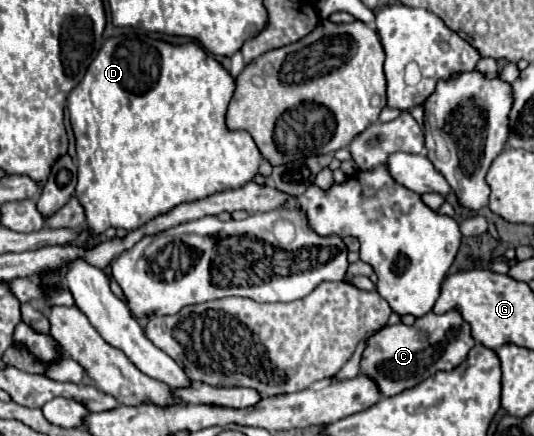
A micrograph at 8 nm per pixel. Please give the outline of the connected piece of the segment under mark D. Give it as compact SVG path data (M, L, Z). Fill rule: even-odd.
M145 33L109 37L83 81L67 97L79 163L77 197L85 207L89 231L103 233L107 227L131 231L183 201L203 199L251 181L261 153L247 131L229 131L225 123L233 91L235 77L193 41L173 45Z

